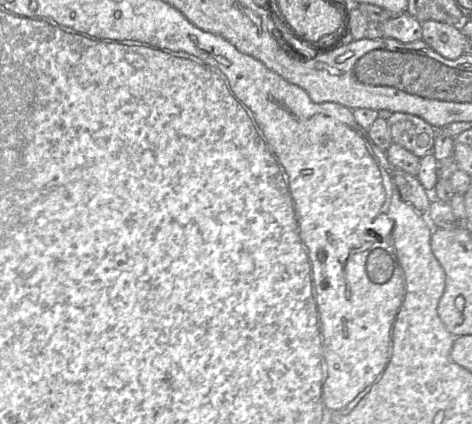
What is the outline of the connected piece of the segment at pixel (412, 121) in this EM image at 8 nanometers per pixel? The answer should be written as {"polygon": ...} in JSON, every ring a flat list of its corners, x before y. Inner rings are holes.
{"polygon":[[394,112,387,120,393,143,397,143,419,158,432,152,436,128,422,118]]}

